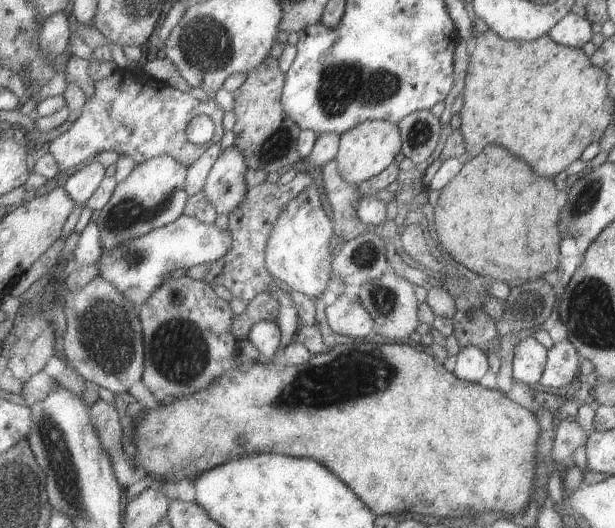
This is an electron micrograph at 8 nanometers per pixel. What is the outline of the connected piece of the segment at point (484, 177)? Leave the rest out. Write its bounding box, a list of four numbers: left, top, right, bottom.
[436,146,560,282]

